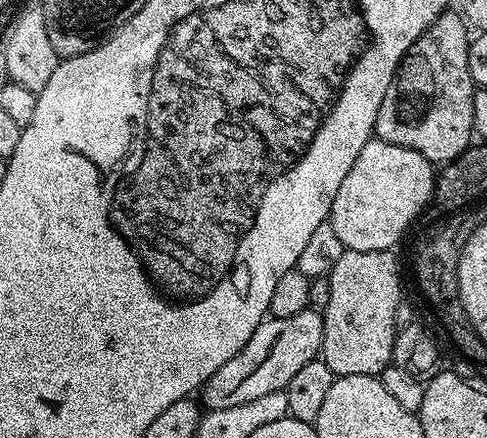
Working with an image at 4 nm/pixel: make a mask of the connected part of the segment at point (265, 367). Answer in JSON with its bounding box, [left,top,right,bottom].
[202,307,324,410]

